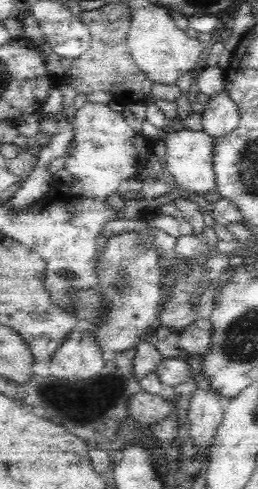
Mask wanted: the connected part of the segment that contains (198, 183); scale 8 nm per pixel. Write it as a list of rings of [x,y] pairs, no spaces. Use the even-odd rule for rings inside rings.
[[[182,129],[167,133],[163,138],[166,146],[165,167],[173,176],[173,180],[185,191],[207,193],[215,186],[214,170],[212,169],[212,152],[214,139],[203,131]]]

